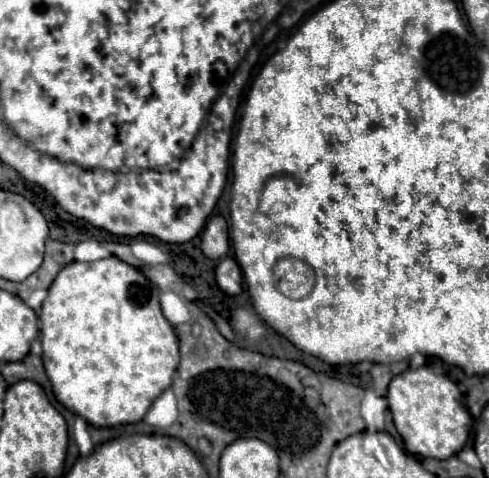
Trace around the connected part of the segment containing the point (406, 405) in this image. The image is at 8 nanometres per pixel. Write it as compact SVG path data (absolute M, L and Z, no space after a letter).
M430 368L406 370L392 378L386 400L394 418L394 426L410 454L446 460L464 448L472 418L464 404L462 392L448 376L436 374Z

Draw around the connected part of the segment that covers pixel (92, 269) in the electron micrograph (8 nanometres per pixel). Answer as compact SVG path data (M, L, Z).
M116 256L96 262L72 262L60 270L48 288L40 312L44 368L56 400L94 428L140 422L152 402L172 384L180 358L178 338L160 310L158 296L152 294L152 284L140 270Z

